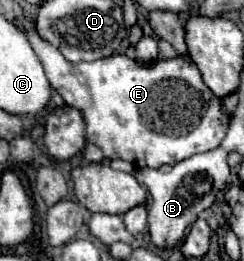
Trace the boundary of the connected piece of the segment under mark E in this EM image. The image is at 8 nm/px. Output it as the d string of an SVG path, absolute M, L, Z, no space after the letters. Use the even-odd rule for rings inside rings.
M16 19L16 27L24 33L44 65L46 77L50 79L52 87L62 95L62 99L78 109L86 123L86 141L100 147L108 159L124 159L130 161L136 169L152 167L158 169L162 165L176 165L196 153L204 153L216 149L226 131L228 131L228 115L222 111L220 99L204 85L202 75L198 73L196 65L186 63L182 57L154 61L150 65L140 65L138 61L118 53L110 57L102 57L96 61L80 61L70 63L64 59L60 49L50 45L36 29L36 23L30 19Z

